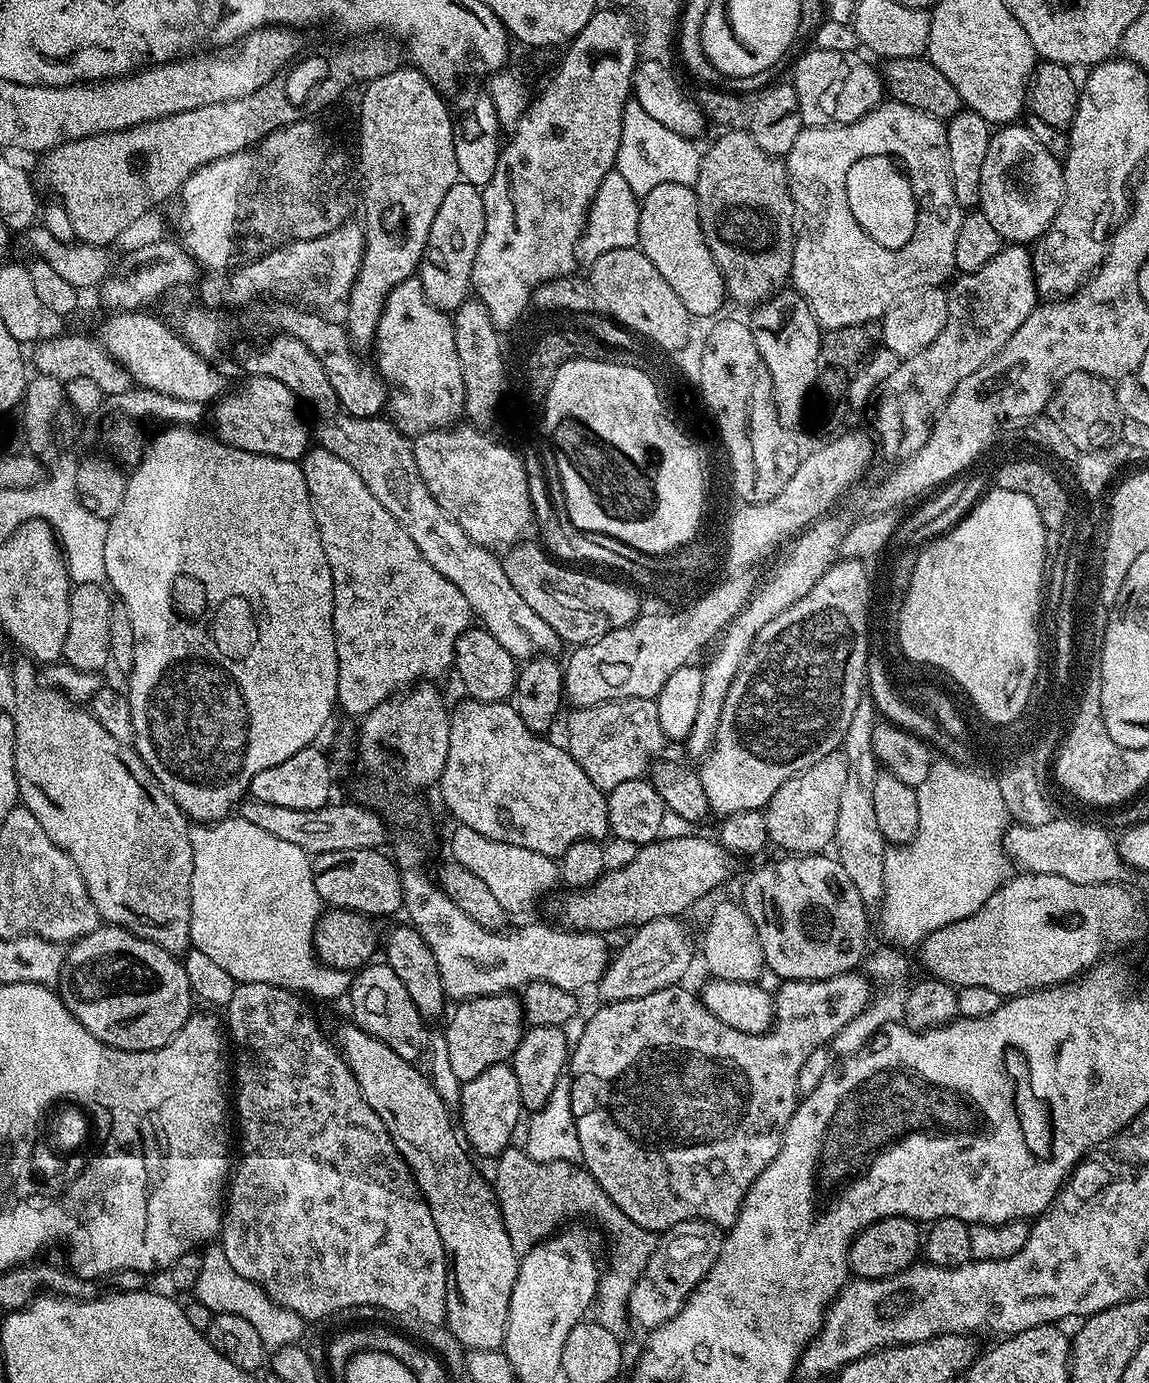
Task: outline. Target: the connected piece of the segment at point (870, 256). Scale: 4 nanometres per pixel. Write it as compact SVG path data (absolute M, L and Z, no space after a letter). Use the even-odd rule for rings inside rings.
M881 102L862 119L849 124L827 124L821 128L804 128L794 138L786 157L788 192L798 213L798 229L792 255L790 284L810 306L821 329L858 326L862 322L879 321L884 312L902 294L919 288L938 288L947 285L956 272L954 241L958 238L958 226L962 209L954 198L954 186L950 178L950 158L946 146L948 133L945 121L934 118L914 106ZM890 156L902 165L916 199L916 225L914 234L906 246L890 250L878 246L854 218L850 202L846 198L846 174L858 158Z

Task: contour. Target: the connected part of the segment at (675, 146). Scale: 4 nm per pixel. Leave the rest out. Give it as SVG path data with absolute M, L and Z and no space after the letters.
M635 98L629 99L622 114L622 138L616 155L615 171L626 178L626 183L637 198L654 190L654 186L662 186L662 182L695 185L702 152L692 144L695 143L689 137L674 134L674 130L666 130L662 122L650 118L650 114L638 106Z

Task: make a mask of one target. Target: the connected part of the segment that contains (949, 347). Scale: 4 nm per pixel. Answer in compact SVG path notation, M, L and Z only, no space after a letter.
M1023 244L1001 247L999 254L990 258L986 266L957 275L947 293L948 317L942 334L938 334L926 350L903 357L894 374L880 383L874 396L876 417L871 431L879 455L881 452L891 462L910 458L926 446L926 438L932 433L932 421L944 409L944 403L954 394L958 382L970 378L974 370L994 358L994 354L1010 342L1010 334L1014 334L1036 309L1038 297L1031 251Z

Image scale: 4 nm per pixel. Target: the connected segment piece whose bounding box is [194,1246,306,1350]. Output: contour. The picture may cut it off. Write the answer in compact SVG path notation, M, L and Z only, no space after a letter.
M208 1246L202 1253L202 1272L198 1275L194 1289L195 1299L208 1306L214 1314L238 1314L238 1318L246 1318L246 1322L251 1322L254 1330L258 1330L258 1338L262 1338L265 1349L285 1348L303 1341L306 1322L294 1314L294 1310L286 1310L286 1306L274 1303L258 1285L250 1282L250 1278L242 1278L242 1274L230 1266L230 1261L220 1247Z

